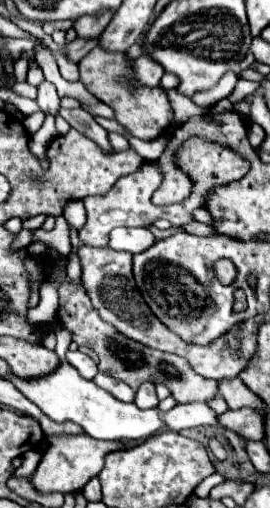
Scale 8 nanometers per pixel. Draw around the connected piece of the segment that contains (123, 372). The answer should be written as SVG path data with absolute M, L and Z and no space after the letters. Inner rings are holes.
M68 278L60 286L60 308L58 308L58 320L62 326L66 326L70 332L74 332L74 342L78 346L88 346L100 356L100 372L114 376L116 380L126 382L132 386L132 390L138 390L142 382L162 382L168 386L172 396L178 402L208 402L218 396L218 382L202 378L192 370L192 366L174 354L158 352L152 348L146 348L122 334L118 334L112 326L106 326L98 318L98 312L90 304L90 298L82 284L72 284Z

